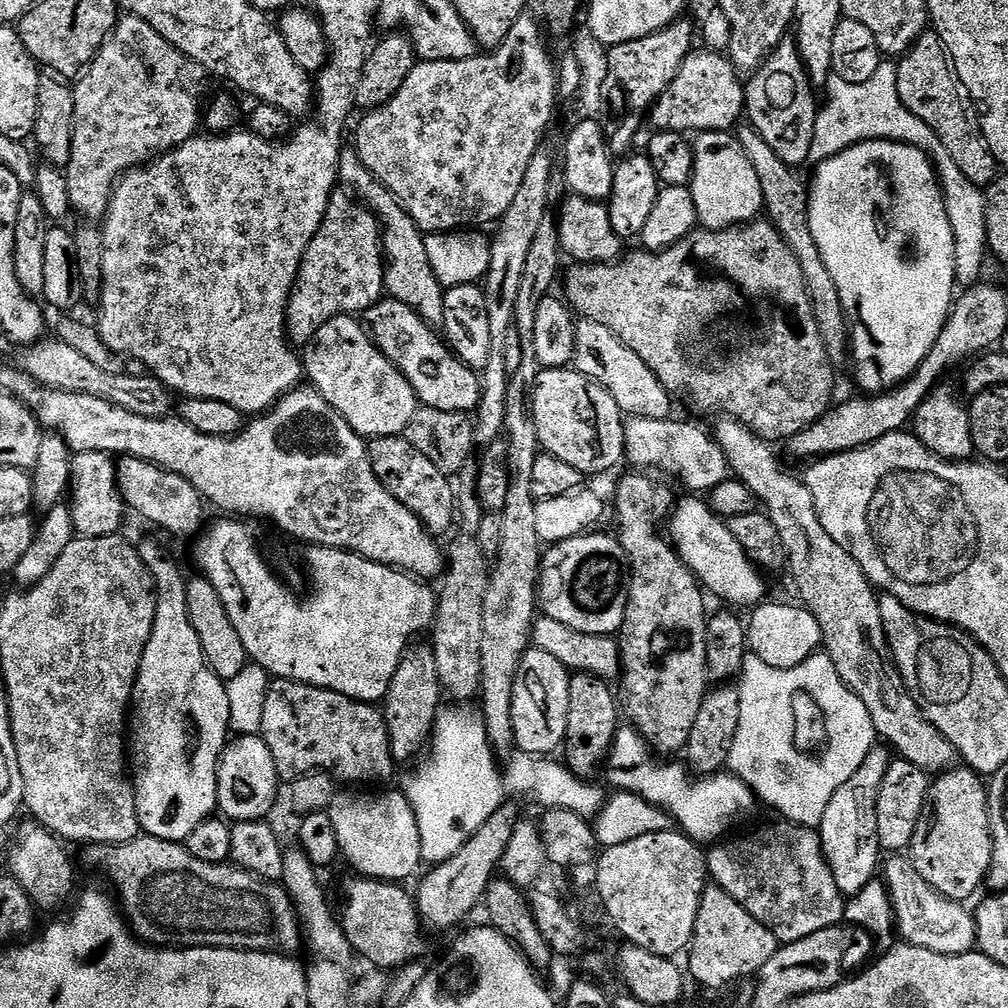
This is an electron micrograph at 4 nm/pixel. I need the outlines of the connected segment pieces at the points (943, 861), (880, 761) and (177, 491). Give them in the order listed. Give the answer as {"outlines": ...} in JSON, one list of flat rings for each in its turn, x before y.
{"outlines":[[[953,766,928,785,928,800,910,845,914,870,948,900,968,902,988,879,992,865,992,829,988,827,985,781,967,766]],[[877,746,870,750,870,754,866,754,866,762,862,762,858,774,854,774,854,778,850,778,850,782,846,782,846,786,842,786,834,798,830,798,826,814,822,814,822,822,818,825,824,856,834,874,834,882,838,882,838,890,846,898,858,894,862,886,871,882,881,863,882,849,878,838,876,807,890,763,890,752,888,756,887,751,889,752,887,747]],[[125,456,119,461,117,476,119,478,120,496,125,505,140,516,145,516,152,524,173,532,176,536,192,536,205,527,204,508,206,501,200,491,186,478,140,460,137,456]]]}

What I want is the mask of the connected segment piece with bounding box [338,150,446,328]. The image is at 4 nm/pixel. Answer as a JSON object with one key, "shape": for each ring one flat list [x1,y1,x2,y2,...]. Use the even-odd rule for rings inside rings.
{"shape":[[355,150,341,151,338,180,341,185,347,186,363,203,367,204,381,223,386,263,384,284,387,295,393,300,406,303,432,327,443,325,446,290,432,270,426,251,425,235,420,228,388,187,377,180,374,174,370,174,370,170]]}

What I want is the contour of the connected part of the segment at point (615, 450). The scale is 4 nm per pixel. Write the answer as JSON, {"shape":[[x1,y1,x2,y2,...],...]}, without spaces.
{"shape":[[571,367,543,369,532,392,532,405,540,447,547,455,562,458,562,462,585,474,608,472,625,459,625,413,612,395,589,376]]}

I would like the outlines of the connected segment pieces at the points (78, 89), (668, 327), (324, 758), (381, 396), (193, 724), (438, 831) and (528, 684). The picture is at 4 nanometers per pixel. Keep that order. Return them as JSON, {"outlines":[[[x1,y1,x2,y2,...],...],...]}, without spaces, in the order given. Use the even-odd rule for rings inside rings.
{"outlines":[[[121,15,108,40,74,84,74,146,66,166,71,207,89,216,89,221,103,221,112,190,125,172,179,148,197,135,202,128,200,99,208,80,208,69,166,42,148,20]],[[757,218,743,226,737,226,734,228,724,228,720,232,709,232,707,230,697,230,695,232,691,232,689,236,684,240,679,240,676,244,671,244,669,248,663,250,639,250,640,252,632,252,623,257,619,262,613,262,610,264,581,264,577,263,576,268,572,268,562,280,562,288,564,284,564,288,568,291,568,296,566,295,566,300,569,305,583,319,585,320,593,320,594,322,602,322,602,326,606,326,620,339,623,344,626,346,630,346,630,350,634,350,634,354,638,354,638,358,642,358,642,362,646,362,646,366,650,366,650,370,654,370,654,374,657,378,662,382,662,386,667,388,669,393,677,394,676,392,681,392,682,395,688,396,688,400,693,404,694,407,697,408,700,412,720,412,721,417,731,418,734,420,741,420,742,423,747,426,750,431,756,433,757,436,761,436,763,440,767,440,769,442,777,442,776,440,781,440,781,442,787,442,792,439,793,436,797,436,803,428,808,427,808,425,815,422,815,420,820,419,821,416,824,415,825,412,829,411,833,407,834,399,832,400,832,391,836,388,836,376,832,373,832,363,834,363,833,357,826,350,826,346,822,342,822,334,818,330,818,322,814,318,814,310,812,309,812,303,810,302,810,298,808,297,808,291,806,290,806,282,802,278,802,268,800,263,798,262,798,258,794,258,794,254,790,250,790,246,784,240,784,235,780,233,779,230,771,222,764,218]],[[273,679,268,686,266,702,262,706,262,722,259,735,264,737,266,746,274,758,276,775,281,781,291,782,311,772,327,772,337,781,348,784,380,784,392,776,394,761,390,750,388,723,379,707,363,700,351,700,318,686,310,686,293,680]],[[349,314,326,322,326,326,322,326,318,334,314,334,311,344,307,345,303,353,304,371,311,387,320,392,322,398,326,398,326,402,330,402,330,406,334,406,334,410,342,414,342,418,346,418,346,422,359,436,365,438,399,436,407,430,410,418,414,418,416,413,418,407,416,392,400,370,386,358,386,354,380,352,366,331,365,325,356,320,359,319]],[[156,540,142,541,138,544,138,551,156,583,156,617,150,642,146,642,140,672,136,676,136,691,132,693,134,707,130,712,130,772,134,777,141,829,154,838,184,842,218,808,216,772,220,769,220,756,230,736,230,698,225,681,212,673,198,638,198,630,194,630,188,617,188,580,183,570]],[[468,706,441,707,432,730,428,761,408,780,406,795,416,815,420,831,420,851,429,865,435,866,443,860,449,860,481,826,505,803,504,780,496,769,497,757,488,740,488,730,484,725,483,715,479,711,471,712]],[[535,646,529,647,518,666,514,682,514,702,512,703,512,721,516,748,521,753,535,757,547,757,564,743,566,722,570,710,570,672,569,669,546,654,546,650]]]}

